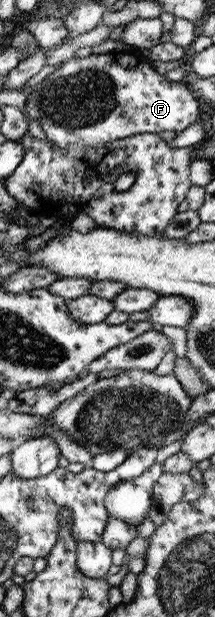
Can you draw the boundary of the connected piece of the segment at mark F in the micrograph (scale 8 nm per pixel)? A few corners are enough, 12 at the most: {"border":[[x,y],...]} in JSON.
{"border":[[134,52],[72,57],[31,87],[49,141],[83,151],[199,118]]}

